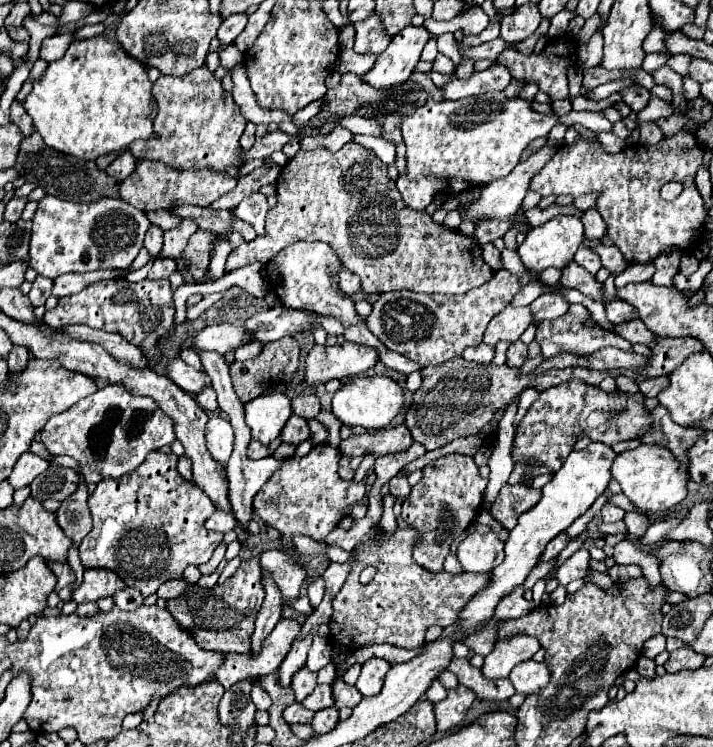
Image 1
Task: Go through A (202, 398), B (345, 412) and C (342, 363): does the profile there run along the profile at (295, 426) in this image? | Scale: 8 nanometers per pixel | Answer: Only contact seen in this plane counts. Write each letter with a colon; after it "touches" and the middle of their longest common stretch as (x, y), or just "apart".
A: apart
B: apart
C: apart

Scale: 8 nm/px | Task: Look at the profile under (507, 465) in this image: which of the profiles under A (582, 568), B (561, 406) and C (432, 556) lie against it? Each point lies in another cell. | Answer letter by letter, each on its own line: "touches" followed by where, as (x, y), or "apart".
A: apart
B: touches (511, 449)
C: touches (484, 493)

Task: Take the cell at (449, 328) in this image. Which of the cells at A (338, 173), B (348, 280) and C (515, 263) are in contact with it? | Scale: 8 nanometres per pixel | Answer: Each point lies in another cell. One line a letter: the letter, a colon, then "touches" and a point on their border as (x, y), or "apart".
A: touches (439, 293)
B: apart
C: touches (514, 274)

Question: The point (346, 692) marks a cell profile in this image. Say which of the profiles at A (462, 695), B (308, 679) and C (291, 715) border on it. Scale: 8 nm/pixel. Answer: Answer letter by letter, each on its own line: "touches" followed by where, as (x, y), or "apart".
A: apart
B: apart
C: apart

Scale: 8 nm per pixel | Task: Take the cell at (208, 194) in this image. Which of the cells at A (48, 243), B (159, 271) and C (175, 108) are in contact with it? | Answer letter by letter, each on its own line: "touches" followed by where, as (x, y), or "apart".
A: touches (132, 204)
B: apart
C: touches (181, 168)

